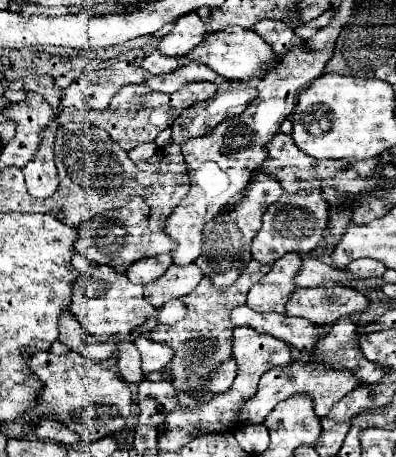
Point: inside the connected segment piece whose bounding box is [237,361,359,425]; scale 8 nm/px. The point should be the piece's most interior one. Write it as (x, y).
(325, 386)

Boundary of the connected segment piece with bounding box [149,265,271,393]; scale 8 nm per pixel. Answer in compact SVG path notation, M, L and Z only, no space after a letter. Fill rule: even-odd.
M263 265L257 270L248 267L237 277L237 281L229 289L219 289L211 283L209 277L203 277L201 283L197 285L197 289L179 298L187 307L187 315L175 325L157 325L151 331L150 339L165 343L176 351L169 367L165 367L165 371L173 373L175 391L191 393L193 387L197 387L201 383L201 379L217 363L231 357L231 341L233 341L235 326L231 325L231 321L229 321L229 313L233 307L245 305L247 291L251 289L251 285L257 283L270 269L270 265ZM217 345L219 345L219 351L209 351L211 347L217 347Z

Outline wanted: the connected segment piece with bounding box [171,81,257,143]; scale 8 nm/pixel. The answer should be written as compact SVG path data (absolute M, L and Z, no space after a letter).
M229 83L219 85L213 99L195 103L177 117L177 125L173 125L173 141L183 143L189 137L199 137L217 123L235 117L245 111L245 107L255 99L257 91L249 83Z

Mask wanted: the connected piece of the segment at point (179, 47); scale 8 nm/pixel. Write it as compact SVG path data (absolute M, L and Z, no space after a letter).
M187 13L187 17L179 17L169 35L159 39L159 51L165 57L183 57L203 41L207 31L207 23L197 13Z

